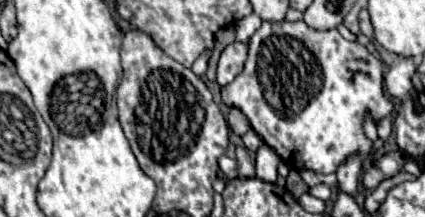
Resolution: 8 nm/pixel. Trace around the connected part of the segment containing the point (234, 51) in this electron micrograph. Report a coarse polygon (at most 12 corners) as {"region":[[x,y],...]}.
{"region":[[232,42],[218,62],[218,84],[230,84],[248,58],[246,42]]}

